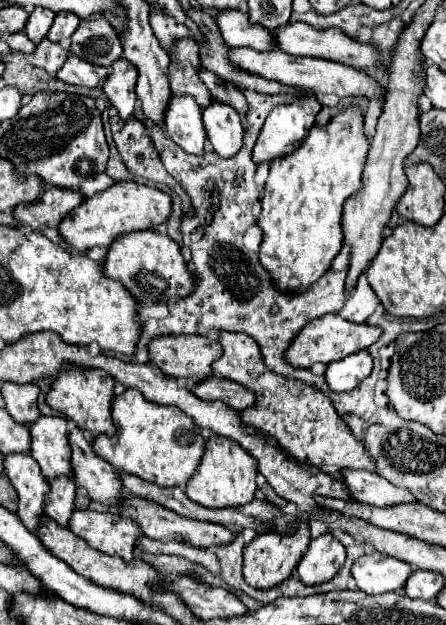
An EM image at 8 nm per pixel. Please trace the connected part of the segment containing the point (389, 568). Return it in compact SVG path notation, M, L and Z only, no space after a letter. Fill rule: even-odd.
M377 551L371 555L361 555L351 567L351 575L357 587L369 595L401 591L409 573L409 563Z

